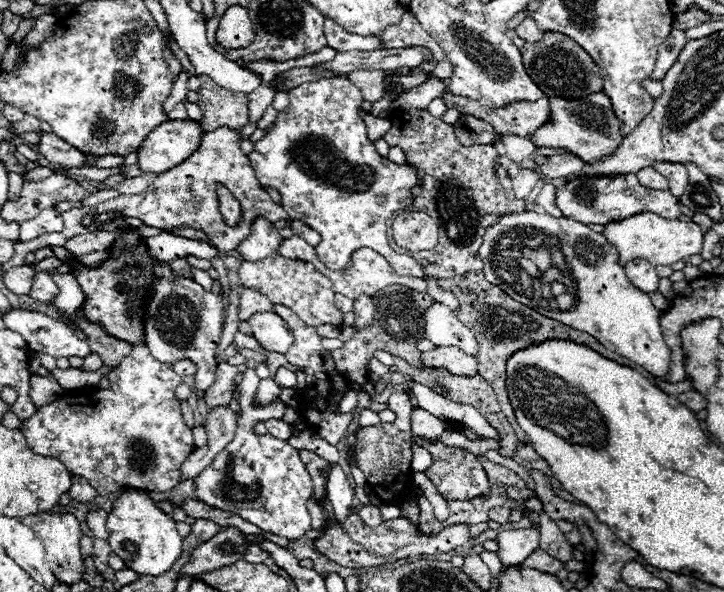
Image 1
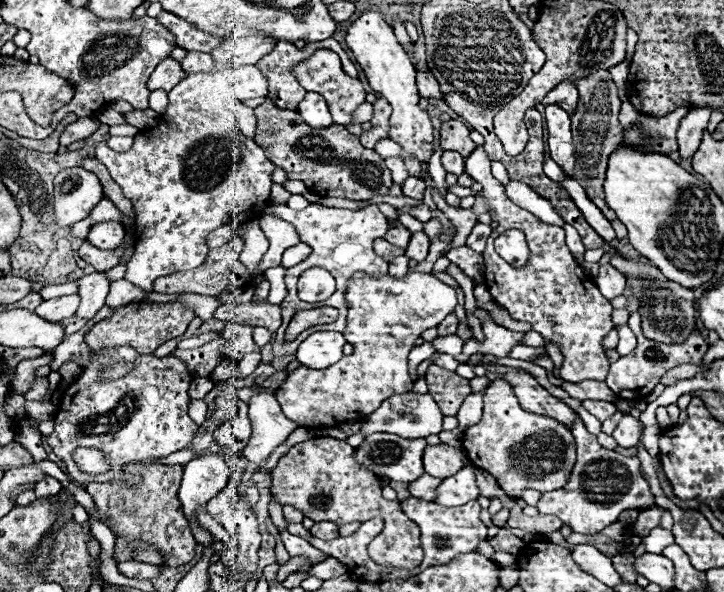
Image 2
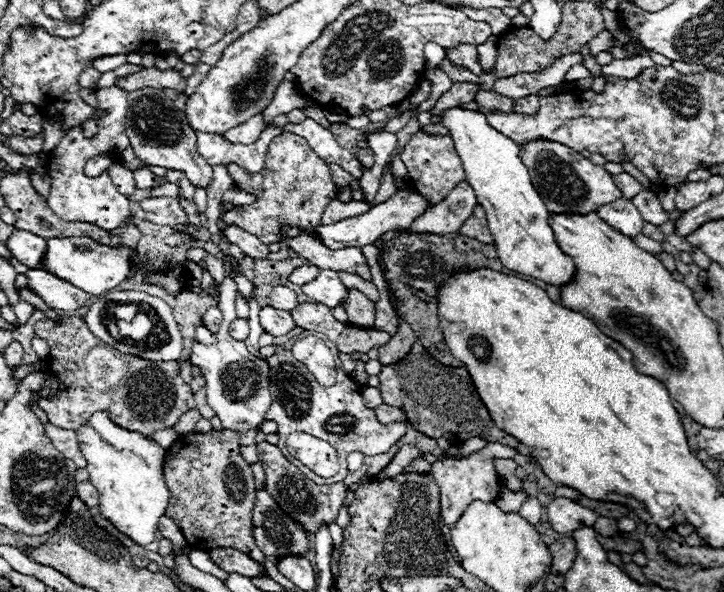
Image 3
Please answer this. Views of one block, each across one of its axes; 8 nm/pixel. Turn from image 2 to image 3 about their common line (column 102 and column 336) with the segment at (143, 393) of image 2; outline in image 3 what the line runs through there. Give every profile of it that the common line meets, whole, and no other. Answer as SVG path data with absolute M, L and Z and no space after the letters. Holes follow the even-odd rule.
M292 338L286 344L276 346L276 354L268 358L270 372L272 372L272 384L270 384L272 408L266 412L266 420L272 420L278 424L276 434L280 436L280 440L276 446L280 448L280 452L286 456L286 460L290 464L296 464L296 468L300 468L300 472L304 472L306 477L316 484L336 484L336 482L342 482L348 474L346 458L350 452L362 452L364 456L374 456L374 454L386 452L394 442L398 442L406 434L406 422L392 422L392 424L378 422L374 410L364 406L358 384L342 368L338 368L338 380L334 386L326 388L326 386L318 384L316 378L308 372L308 368L294 358L294 354L292 354L294 342L296 340ZM290 432L308 432L308 434L318 436L318 438L326 440L328 444L332 444L336 448L338 462L340 462L338 474L329 479L322 478L306 468L302 462L298 462L294 456L290 456L288 448L286 448L286 438Z

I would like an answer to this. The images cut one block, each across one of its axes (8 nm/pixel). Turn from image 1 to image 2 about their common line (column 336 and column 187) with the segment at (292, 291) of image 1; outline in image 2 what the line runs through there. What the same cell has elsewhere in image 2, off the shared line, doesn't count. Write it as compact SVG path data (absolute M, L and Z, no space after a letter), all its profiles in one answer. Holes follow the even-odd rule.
M134 302L126 306L114 308L114 314L96 326L90 328L86 334L86 342L90 348L118 348L118 346L130 346L138 352L138 344L164 344L180 334L186 332L190 320L194 318L194 312L184 308L180 302L172 304L146 304L146 302Z

